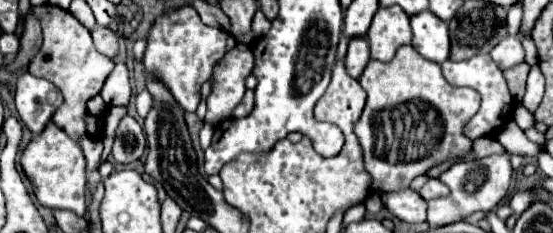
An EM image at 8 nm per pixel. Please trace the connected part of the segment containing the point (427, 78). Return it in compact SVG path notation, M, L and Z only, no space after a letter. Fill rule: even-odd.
M412 45L400 47L388 63L368 61L358 83L368 93L368 99L354 133L364 153L364 167L372 175L372 191L406 189L428 167L472 147L462 129L478 111L480 95L468 87L452 87L444 79L440 65L424 59Z

